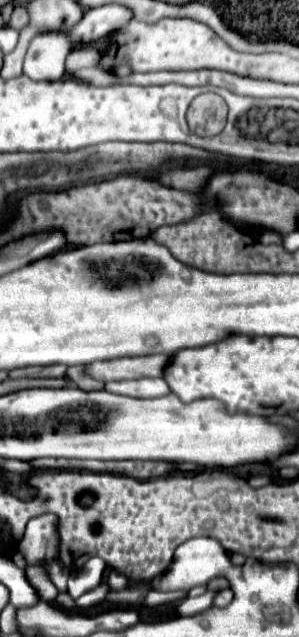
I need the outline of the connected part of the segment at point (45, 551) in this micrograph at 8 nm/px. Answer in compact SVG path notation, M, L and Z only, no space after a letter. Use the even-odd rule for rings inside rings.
M44 514L28 522L26 534L16 544L16 550L26 558L28 564L42 564L58 592L66 592L66 580L70 570L58 562L58 546L58 518L54 514Z

